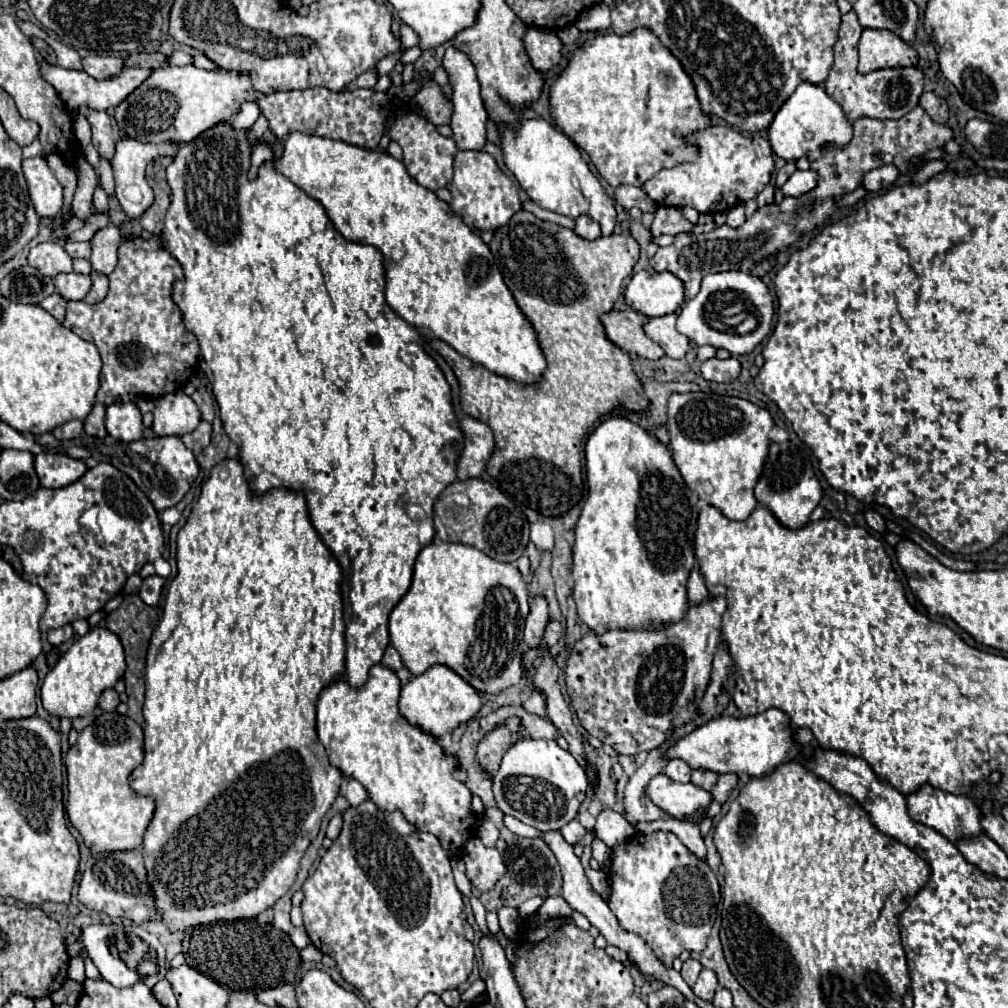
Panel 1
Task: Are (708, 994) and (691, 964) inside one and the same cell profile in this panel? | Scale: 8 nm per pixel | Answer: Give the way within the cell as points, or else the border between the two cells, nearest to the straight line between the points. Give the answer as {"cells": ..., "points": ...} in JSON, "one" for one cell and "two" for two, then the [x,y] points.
{"cells":"two","points":[[692,988],[696,984],[696,981],[700,976],[700,971],[702,971],[703,968]]}

